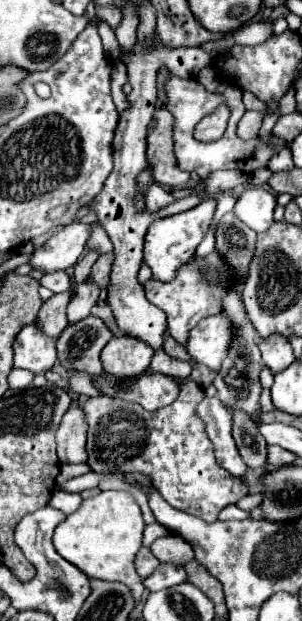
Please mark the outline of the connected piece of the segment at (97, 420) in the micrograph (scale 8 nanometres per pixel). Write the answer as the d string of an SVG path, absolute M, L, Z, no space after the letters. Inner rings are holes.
M187 379L181 383L177 399L159 409L145 411L137 403L119 397L91 397L83 409L89 423L89 467L95 473L145 473L151 477L153 487L175 509L195 515L207 523L217 521L223 507L237 503L249 491L243 477L229 475L213 455L203 423L195 415L197 403L205 397L203 389Z

